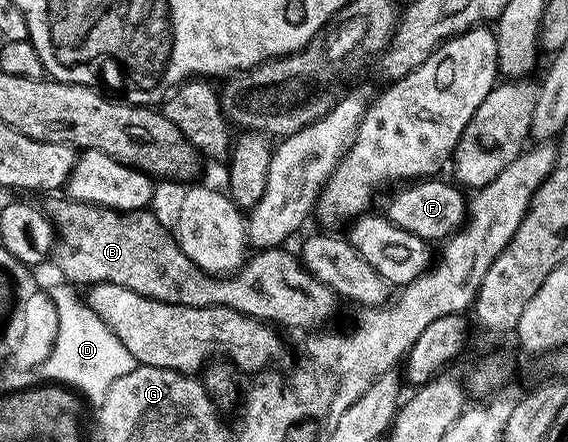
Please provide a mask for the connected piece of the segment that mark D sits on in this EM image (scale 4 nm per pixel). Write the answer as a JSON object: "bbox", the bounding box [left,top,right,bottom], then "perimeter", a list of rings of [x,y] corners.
{"bbox":[41,285,137,405],"perimeter":[[[71,285],[50,288],[51,300],[57,309],[57,337],[49,357],[43,363],[41,374],[44,380],[54,381],[59,385],[66,385],[74,389],[84,400],[92,399],[95,405],[103,402],[105,393],[117,381],[117,377],[125,377],[137,366],[133,353],[117,341],[117,337],[97,313],[88,307],[82,298],[75,296],[76,288]]]}

